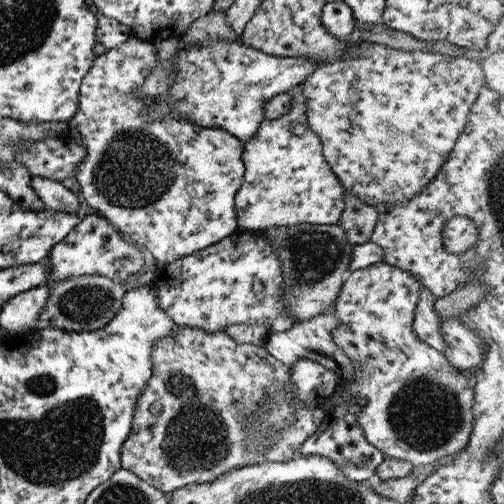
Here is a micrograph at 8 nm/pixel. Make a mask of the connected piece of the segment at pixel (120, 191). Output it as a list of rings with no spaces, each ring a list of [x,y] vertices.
[[[130,35],[121,45],[108,49],[105,53],[97,54],[94,64],[91,64],[92,68],[90,68],[90,72],[82,79],[78,97],[78,108],[74,116],[68,121],[68,125],[72,128],[73,138],[77,142],[81,142],[87,150],[87,155],[75,168],[75,177],[81,186],[84,200],[86,200],[88,206],[95,208],[97,214],[110,221],[114,226],[117,226],[130,240],[145,246],[153,254],[156,266],[162,267],[165,264],[171,264],[183,256],[188,256],[199,250],[208,248],[210,245],[216,244],[216,242],[237,230],[238,218],[236,216],[235,198],[236,193],[240,190],[244,182],[245,164],[242,160],[242,153],[244,152],[245,142],[232,136],[226,129],[204,128],[190,122],[184,117],[164,115],[161,119],[151,119],[147,103],[152,103],[156,97],[141,97],[137,93],[137,88],[145,83],[150,73],[158,65],[159,61],[155,52],[155,45],[151,42],[140,40],[133,35]]]

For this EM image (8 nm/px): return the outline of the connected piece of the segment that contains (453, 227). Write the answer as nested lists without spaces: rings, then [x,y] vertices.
[[[455,216],[445,224],[441,236],[447,252],[462,254],[478,242],[479,230],[471,218]]]

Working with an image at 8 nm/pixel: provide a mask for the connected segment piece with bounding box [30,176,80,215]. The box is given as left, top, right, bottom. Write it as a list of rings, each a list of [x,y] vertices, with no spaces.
[[[31,176],[30,185],[45,204],[45,208],[52,211],[76,213],[77,215],[80,212],[78,197],[70,189],[64,187],[61,182],[51,178]]]

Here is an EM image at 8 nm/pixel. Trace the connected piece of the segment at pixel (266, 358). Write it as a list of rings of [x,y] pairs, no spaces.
[[[178,324],[172,329],[172,335],[154,343],[151,361],[152,378],[136,402],[132,432],[121,448],[121,468],[133,472],[144,482],[169,495],[187,484],[210,482],[247,464],[289,461],[325,418],[325,409],[314,406],[310,408],[306,403],[304,406],[296,406],[296,419],[287,429],[281,430],[281,439],[271,447],[253,453],[249,441],[249,418],[256,415],[256,411],[262,407],[269,394],[277,394],[283,388],[291,386],[291,372],[287,365],[274,358],[266,348],[236,343],[226,332],[210,333],[203,328]]]

